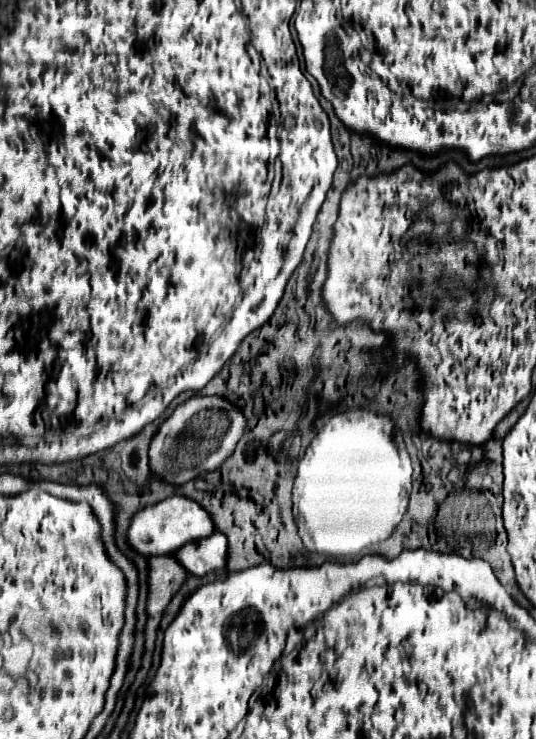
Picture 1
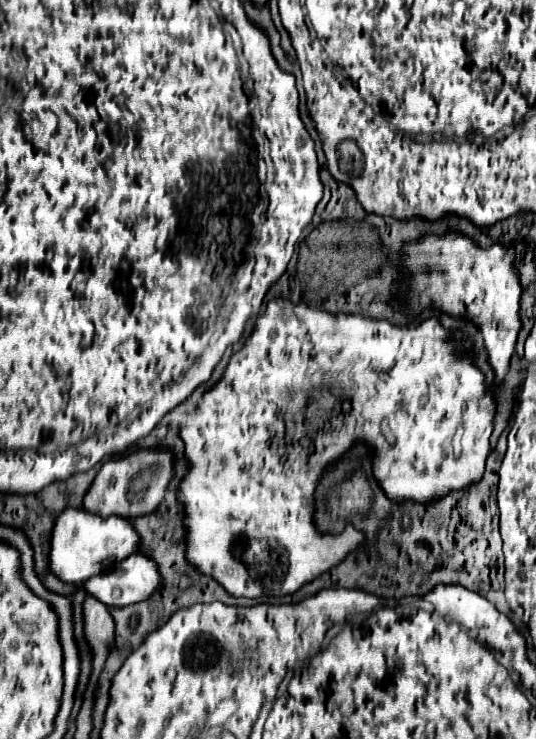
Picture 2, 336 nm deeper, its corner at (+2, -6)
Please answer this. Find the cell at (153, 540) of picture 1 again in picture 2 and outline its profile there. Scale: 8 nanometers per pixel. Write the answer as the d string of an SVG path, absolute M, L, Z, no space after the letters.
M67 507L53 525L51 531L51 551L49 569L63 583L85 583L89 577L99 575L113 563L129 557L139 549L139 535L133 531L129 519L109 517L101 519L87 511L77 511Z

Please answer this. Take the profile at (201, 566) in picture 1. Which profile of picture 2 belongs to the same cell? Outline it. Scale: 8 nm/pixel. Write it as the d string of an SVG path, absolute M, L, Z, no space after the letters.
M133 553L127 559L123 559L121 563L113 565L109 571L95 575L93 579L87 579L83 583L83 589L87 591L87 595L95 597L97 601L101 601L107 607L127 607L127 605L149 599L151 593L159 587L159 583L161 583L161 577L159 577L157 565L151 559L147 559L139 553Z

